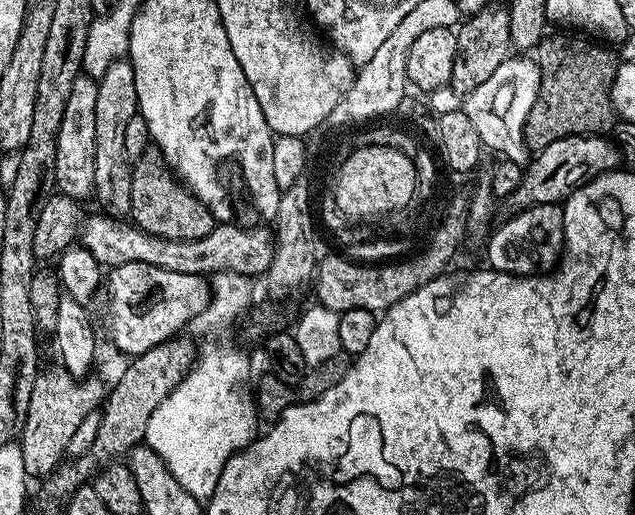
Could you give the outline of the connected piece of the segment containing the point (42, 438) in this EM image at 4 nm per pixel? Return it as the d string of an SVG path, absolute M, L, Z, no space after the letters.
M64 369L57 370L51 375L39 374L36 385L32 385L32 401L28 401L28 413L20 436L24 469L30 477L46 477L58 470L67 458L68 441L72 441L80 421L84 421L88 413L99 410L108 394L107 384L95 377L77 379Z

